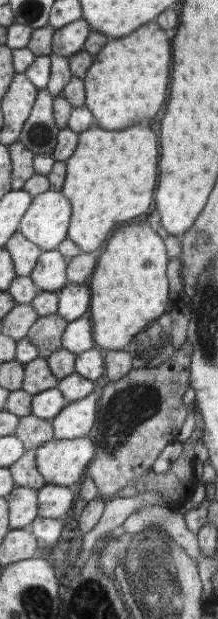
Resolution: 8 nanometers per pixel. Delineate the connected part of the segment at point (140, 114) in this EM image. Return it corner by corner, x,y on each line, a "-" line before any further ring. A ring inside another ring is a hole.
151,22
143,26
143,30
137,30
129,36
115,38
101,54
97,55
96,63
91,67
86,78
88,107
97,115
101,126
109,130
125,130
143,122
145,118
155,118
169,102
173,64
175,64
175,56
173,56
171,38
167,30
157,22

